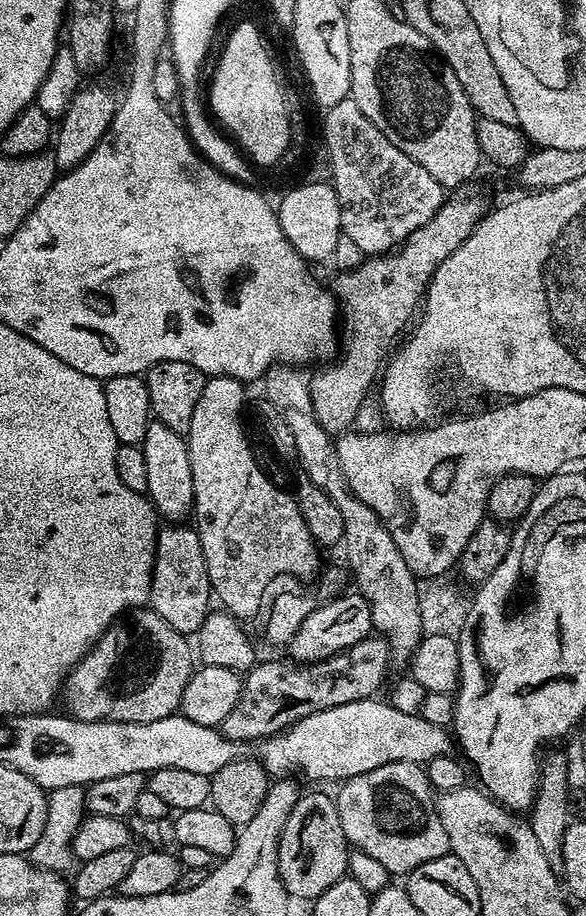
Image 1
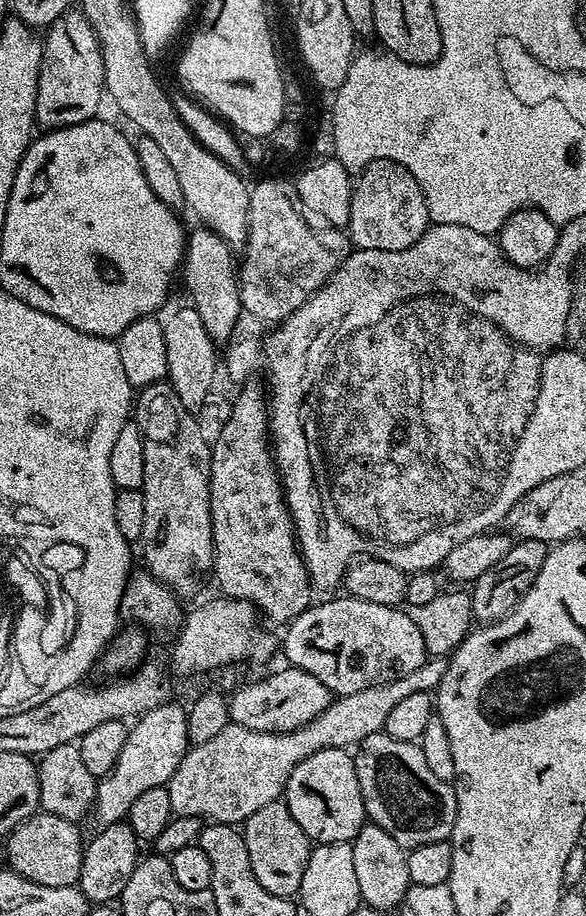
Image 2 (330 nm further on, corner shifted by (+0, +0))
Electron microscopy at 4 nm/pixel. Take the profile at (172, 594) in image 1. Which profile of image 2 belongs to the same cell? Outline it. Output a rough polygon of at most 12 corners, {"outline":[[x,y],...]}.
{"outline":[[171,384],[139,389],[147,571],[212,572],[209,437]]}

